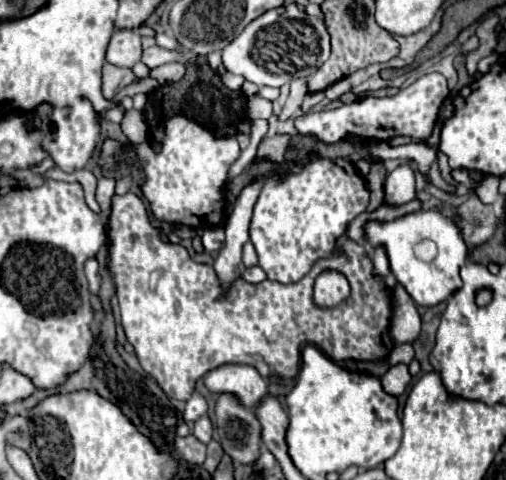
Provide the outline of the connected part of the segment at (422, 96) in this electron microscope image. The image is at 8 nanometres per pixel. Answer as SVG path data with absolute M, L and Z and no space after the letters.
M429 73L419 77L413 85L407 89L401 89L395 97L365 97L363 101L355 101L349 105L343 105L339 109L325 109L319 113L309 113L295 123L299 125L301 133L307 135L337 135L337 141L341 141L347 135L357 135L367 141L389 141L395 135L409 135L415 139L427 139L433 131L437 111L443 103L443 99L449 95L447 79L441 73Z

